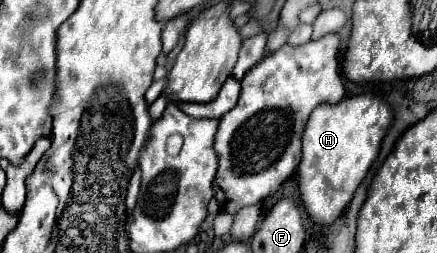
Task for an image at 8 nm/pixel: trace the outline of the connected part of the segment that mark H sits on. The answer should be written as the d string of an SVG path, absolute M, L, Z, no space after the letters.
M370 93L344 97L336 105L320 105L312 111L302 135L302 159L296 173L300 199L314 223L332 225L352 201L354 191L378 157L390 121L390 105Z

